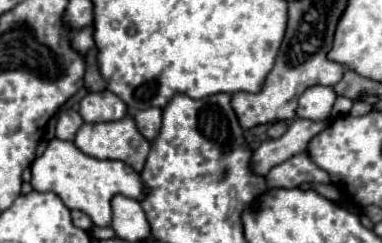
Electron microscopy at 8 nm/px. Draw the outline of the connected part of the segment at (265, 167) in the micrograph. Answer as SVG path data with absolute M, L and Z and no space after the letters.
M296 118L282 138L278 138L278 140L266 140L266 142L260 144L260 148L254 152L252 170L256 174L260 174L260 176L266 176L270 168L274 168L274 166L282 164L284 160L288 160L288 158L304 152L306 146L308 146L308 142L318 132L322 132L330 122L332 122L332 118L320 120L320 122Z

